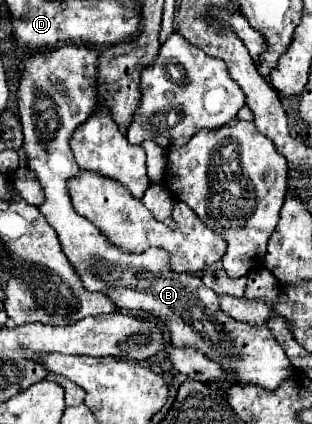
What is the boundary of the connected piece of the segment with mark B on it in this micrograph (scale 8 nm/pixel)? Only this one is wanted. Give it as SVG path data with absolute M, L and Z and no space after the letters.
M65 45L55 51L33 55L19 63L23 71L19 85L19 119L23 125L23 153L27 167L35 173L45 201L39 211L47 223L57 231L61 249L79 275L87 291L107 295L119 309L143 309L163 319L171 331L175 347L195 347L211 361L219 363L227 375L239 385L259 385L263 389L277 389L293 375L293 365L283 347L273 337L267 325L251 325L231 319L219 307L219 295L203 287L199 277L179 275L171 271L167 251L147 249L145 253L125 253L107 243L103 233L81 217L73 205L67 181L79 175L79 165L69 149L73 131L93 113L95 107L95 73L97 51L89 47Z

